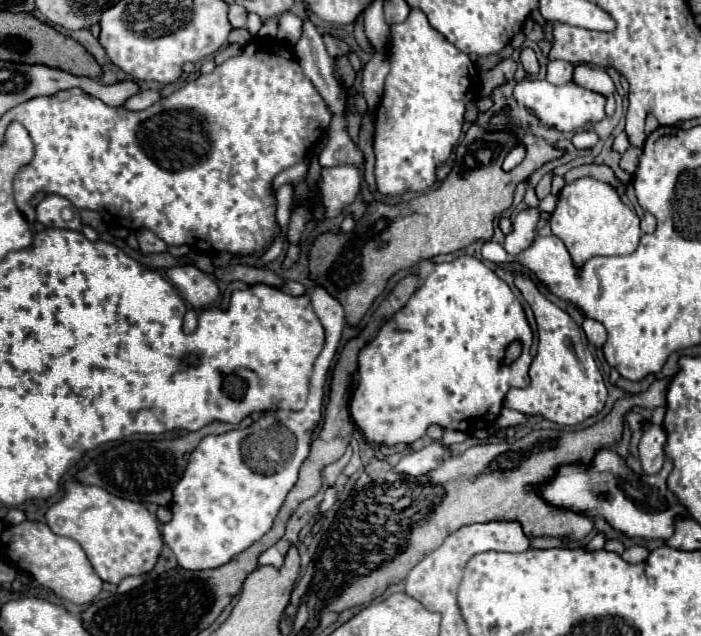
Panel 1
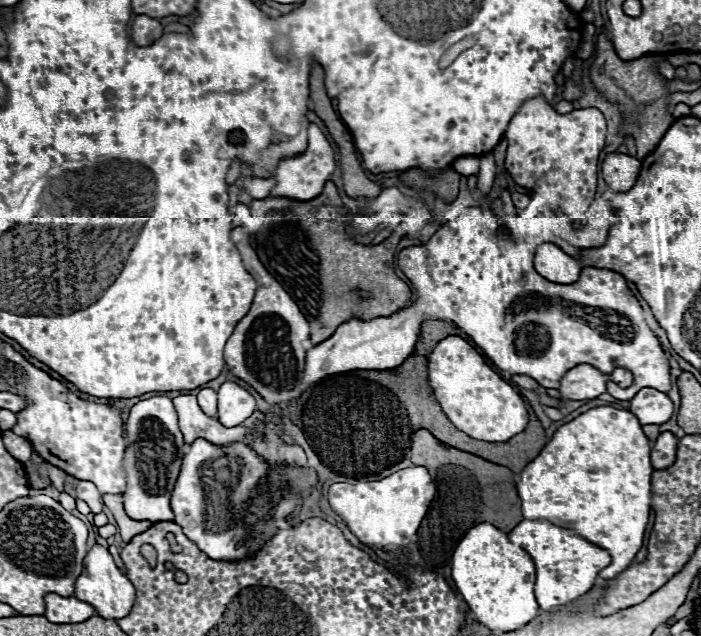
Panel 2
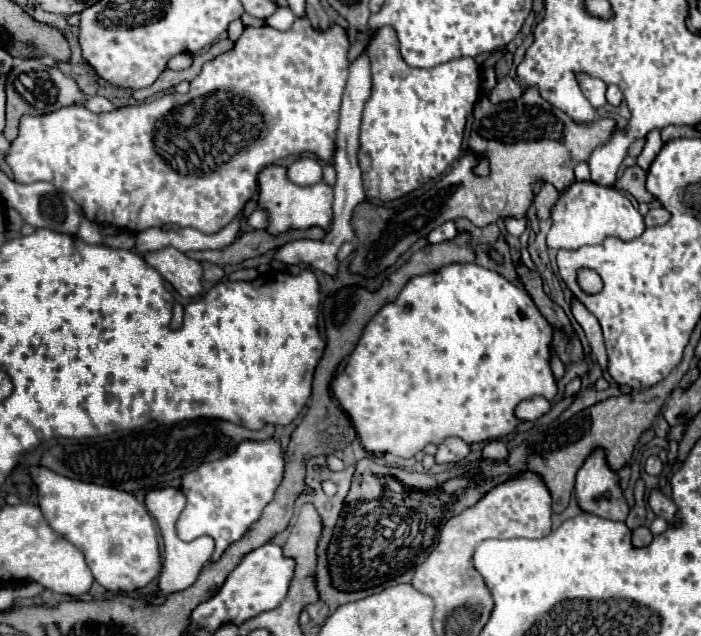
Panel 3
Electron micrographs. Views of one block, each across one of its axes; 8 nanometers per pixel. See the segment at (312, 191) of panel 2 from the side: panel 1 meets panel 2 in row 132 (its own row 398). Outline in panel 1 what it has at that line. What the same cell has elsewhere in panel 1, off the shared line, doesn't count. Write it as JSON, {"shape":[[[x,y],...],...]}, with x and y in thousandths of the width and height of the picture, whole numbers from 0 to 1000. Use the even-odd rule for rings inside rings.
{"shape":[[[451,453],[442,462],[442,475],[465,519],[465,541],[448,572],[448,585],[442,594],[442,623],[439,623],[437,642],[428,648],[382,645],[368,660],[362,660],[354,673],[331,676],[331,679],[314,682],[314,686],[288,689],[282,704],[271,714],[271,730],[265,733],[260,755],[248,767],[248,780],[243,789],[245,818],[231,827],[231,846],[234,846],[234,855],[248,868],[254,887],[265,896],[311,893],[311,890],[328,884],[337,871],[348,868],[362,852],[368,852],[388,830],[388,821],[391,821],[399,796],[405,792],[411,774],[419,767],[419,761],[425,755],[425,739],[428,739],[431,726],[439,720],[448,679],[459,660],[462,604],[465,604],[476,557],[485,544],[485,528],[488,528],[488,516],[491,516],[491,484],[462,453]]]}

